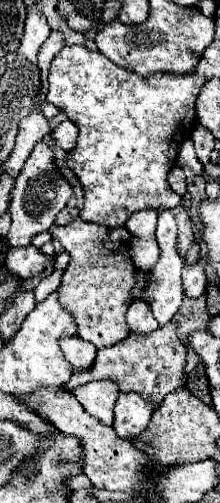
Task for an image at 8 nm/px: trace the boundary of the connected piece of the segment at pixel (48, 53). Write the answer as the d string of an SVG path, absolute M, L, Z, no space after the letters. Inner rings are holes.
M52 32L48 36L48 40L44 42L44 46L40 48L40 54L38 54L38 66L42 70L42 94L46 96L48 92L48 68L50 68L50 62L52 58L58 54L58 50L64 46L64 38L60 32Z

